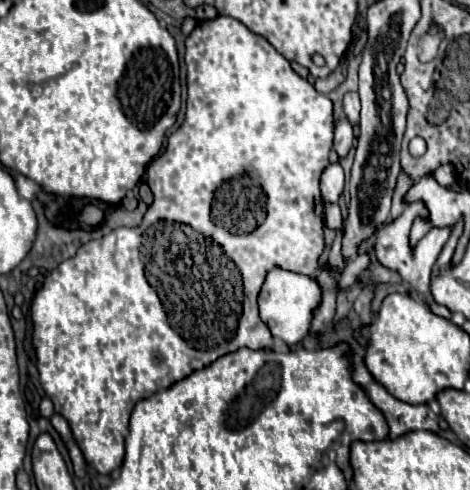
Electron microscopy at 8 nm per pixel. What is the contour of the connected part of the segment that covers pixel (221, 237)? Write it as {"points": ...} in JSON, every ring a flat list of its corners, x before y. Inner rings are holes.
{"points":[[220,16,220,18,214,18,214,20,202,20,202,22,196,24,196,28,186,38,186,66,188,66,186,120,178,128,178,132,174,132,168,138,168,146,166,146,164,154,160,154,146,170,148,186,150,186,150,190,154,194,154,202,150,204,148,212,144,214,142,224,138,226,142,230,142,244,134,244,134,238,130,238,134,234,130,230,124,230,124,228,116,228,116,230,112,230,110,234,106,234,106,236,102,236,98,240,90,240,90,242,82,244,74,258,64,260,58,268,54,268,50,272,50,276,44,280,40,292,36,292,36,296,32,300,32,344,34,344,36,356,38,356,40,384,42,384,44,392,46,392,46,396,52,400,54,410,58,414,62,414,66,418,66,422,70,424,72,436,74,436,76,444,80,446,86,462,92,464,100,474,110,474,112,470,120,468,120,464,124,460,124,438,128,434,128,418,130,418,130,412,132,412,132,408,134,408,134,404,138,400,150,396,156,390,172,386,174,382,182,380,190,372,212,364,216,358,220,358,220,356,224,356,228,352,234,352,234,350,240,350,240,348,252,348,252,350,270,348,272,346,272,334,270,334,268,326,260,320,258,304,256,304,258,292,260,292,268,272,274,270,274,268,282,268,282,270,288,270,288,272,312,276,318,270,318,256,324,250,324,214,322,214,324,206,322,206,318,180,320,180,320,172,328,166,328,152,332,150,334,118,332,118,330,98,326,94,320,94,308,80,300,78,292,70,290,62,286,58,282,58,282,54,278,54,270,46,270,42,266,38,250,32,238,20,228,18,228,16],[200,250,206,250,204,262,210,264,210,268,212,268,212,262,218,262,216,272,204,274,202,268,198,268,196,274,194,274,194,254,200,252],[168,256,172,256,174,276,168,278,168,272,164,270,164,278,162,278,160,266,164,268,168,264]]}

